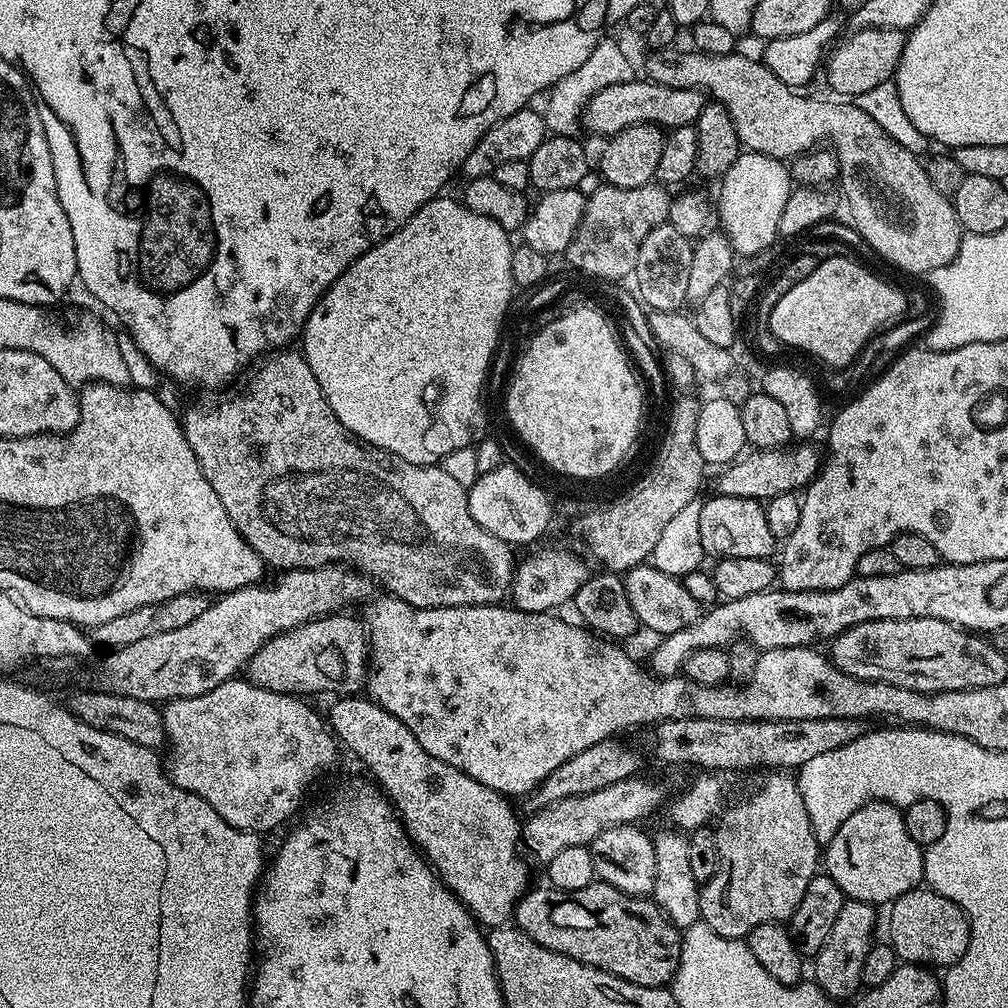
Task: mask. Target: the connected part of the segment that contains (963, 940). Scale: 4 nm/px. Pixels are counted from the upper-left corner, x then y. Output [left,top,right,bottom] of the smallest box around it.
[887,886,970,966]

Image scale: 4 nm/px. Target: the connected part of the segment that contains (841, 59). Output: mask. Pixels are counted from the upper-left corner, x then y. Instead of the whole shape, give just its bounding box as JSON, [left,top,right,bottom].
[826,28,906,98]

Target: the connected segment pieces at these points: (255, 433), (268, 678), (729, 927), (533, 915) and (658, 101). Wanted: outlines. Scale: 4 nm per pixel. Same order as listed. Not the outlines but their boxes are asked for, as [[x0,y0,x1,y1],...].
[[182,350,514,608],[246,615,370,694],[700,770,822,940],[514,882,682,986],[582,78,707,138]]

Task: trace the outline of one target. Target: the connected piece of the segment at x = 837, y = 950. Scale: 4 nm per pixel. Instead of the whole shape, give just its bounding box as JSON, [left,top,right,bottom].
[814,899,877,1002]

